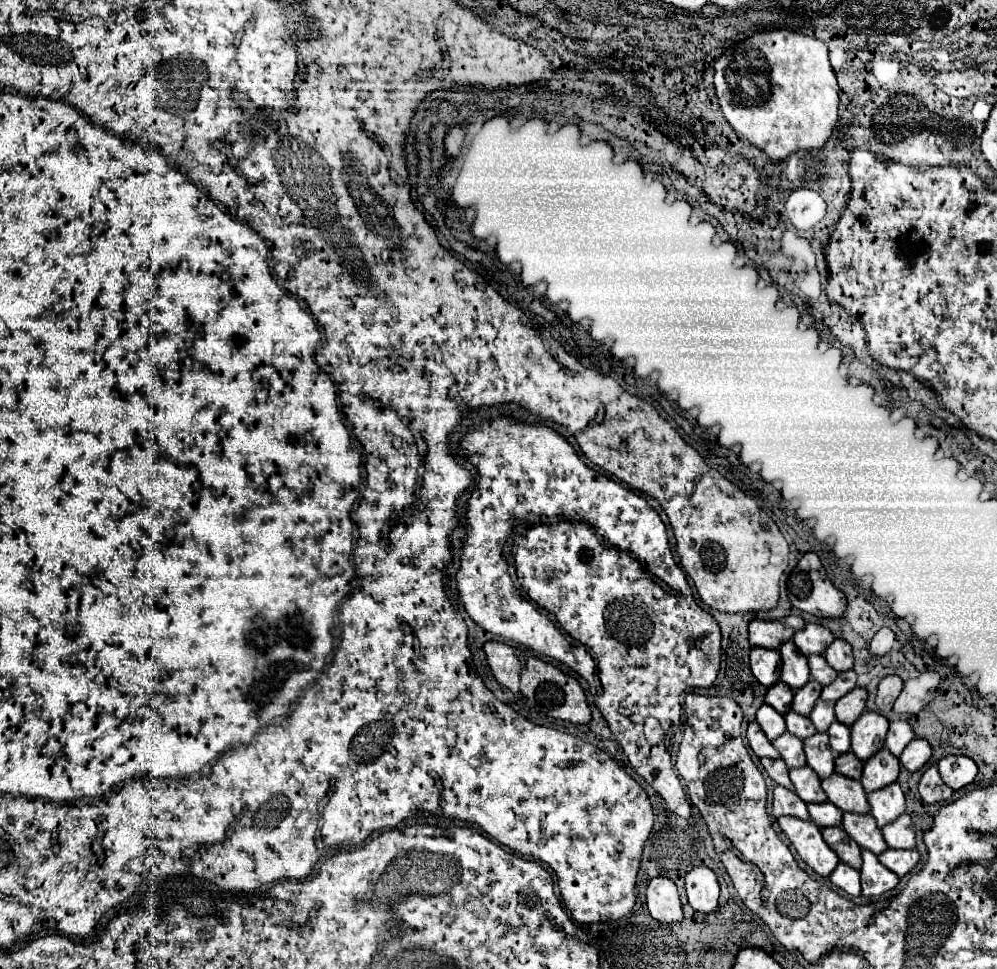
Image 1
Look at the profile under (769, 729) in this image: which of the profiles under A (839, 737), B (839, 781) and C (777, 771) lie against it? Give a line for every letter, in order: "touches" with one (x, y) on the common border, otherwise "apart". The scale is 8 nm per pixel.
A: apart
B: apart
C: apart

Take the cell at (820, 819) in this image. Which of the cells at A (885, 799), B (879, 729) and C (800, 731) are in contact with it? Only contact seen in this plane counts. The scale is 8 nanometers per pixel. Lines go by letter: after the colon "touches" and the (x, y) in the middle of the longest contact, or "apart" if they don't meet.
A: apart
B: apart
C: apart

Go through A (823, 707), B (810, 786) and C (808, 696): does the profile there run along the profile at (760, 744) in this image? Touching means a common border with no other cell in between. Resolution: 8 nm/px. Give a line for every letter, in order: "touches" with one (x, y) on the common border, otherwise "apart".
A: apart
B: apart
C: apart

